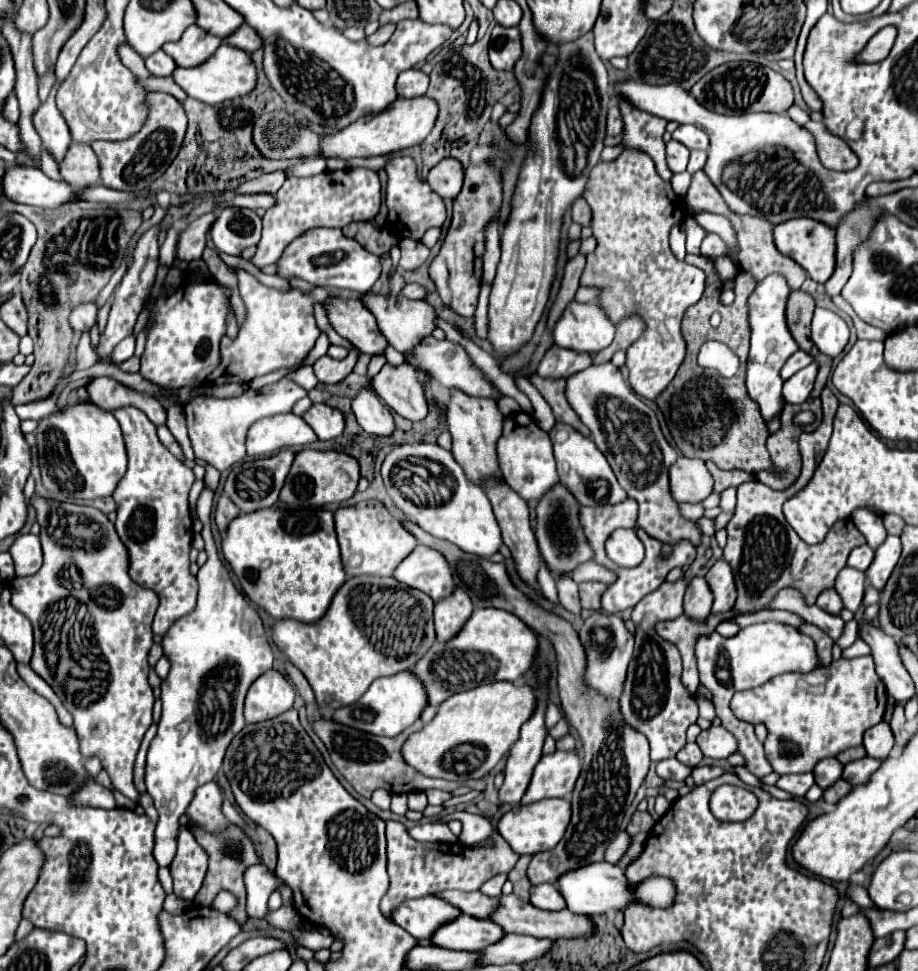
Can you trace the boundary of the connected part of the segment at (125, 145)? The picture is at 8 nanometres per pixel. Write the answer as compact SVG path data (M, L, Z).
M150 92L148 94L148 120L144 128L124 142L94 142L90 144L100 160L100 178L102 184L122 192L140 192L150 186L156 178L160 178L170 162L176 158L184 134L186 134L186 114L182 104L166 94L166 92Z

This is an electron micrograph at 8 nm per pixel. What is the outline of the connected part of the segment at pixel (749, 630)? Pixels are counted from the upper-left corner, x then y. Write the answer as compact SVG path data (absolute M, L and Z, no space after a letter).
M760 622L742 628L736 636L724 638L718 632L712 632L710 636L702 636L696 642L696 658L698 658L698 670L700 670L700 682L710 688L714 694L714 706L716 716L720 716L722 726L730 730L738 738L738 752L746 758L746 768L762 778L772 772L770 762L764 756L762 744L754 736L754 726L738 720L730 710L730 700L734 692L756 688L768 682L770 678L784 674L784 672L812 672L818 668L818 654L814 652L814 640L806 634L800 634L800 630L780 624L780 622Z

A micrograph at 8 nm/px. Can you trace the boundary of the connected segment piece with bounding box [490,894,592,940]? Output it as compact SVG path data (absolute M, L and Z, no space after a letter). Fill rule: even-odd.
M502 894L498 898L498 906L496 906L494 914L490 916L490 920L494 924L502 926L502 930L506 930L506 934L528 934L534 938L554 940L554 938L576 938L576 936L592 934L592 922L584 914L572 914L570 910L560 910L560 912L538 910L536 906L532 906L530 902L522 902L514 894L508 894L508 896Z

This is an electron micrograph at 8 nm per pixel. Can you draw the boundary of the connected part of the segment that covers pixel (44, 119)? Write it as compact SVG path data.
M56 81L50 92L50 96L48 96L48 100L42 102L38 106L38 110L34 112L34 130L42 138L42 148L56 162L62 162L62 158L66 156L66 150L70 146L68 124L62 118L60 110L56 110L55 97L61 84L61 81Z

